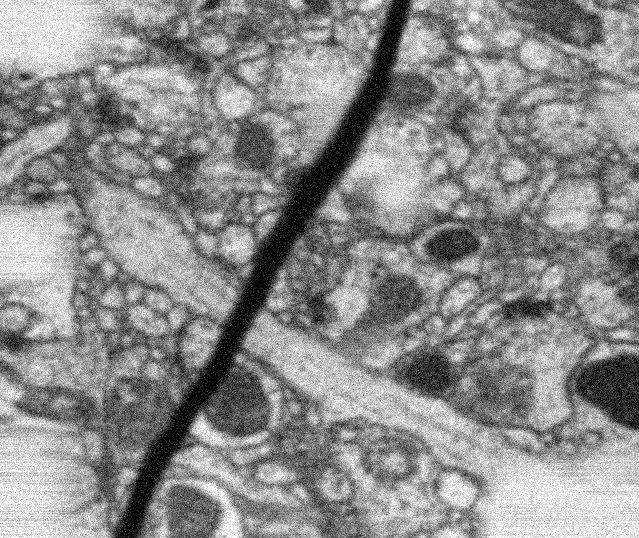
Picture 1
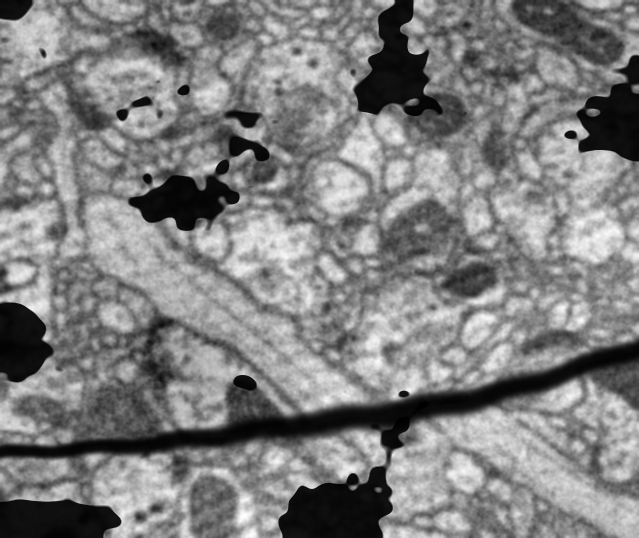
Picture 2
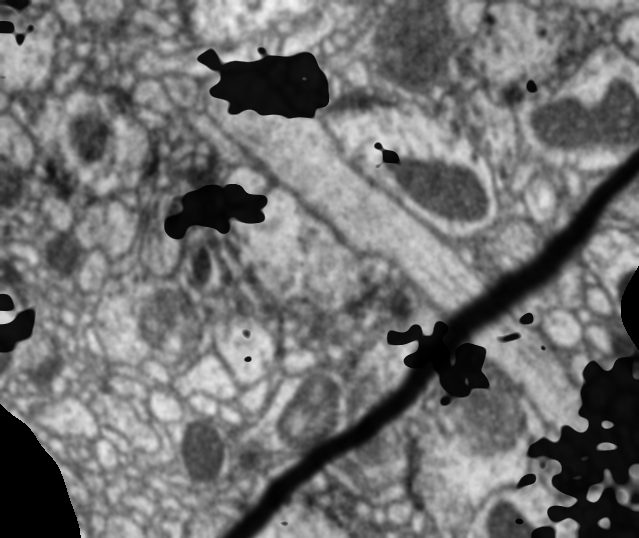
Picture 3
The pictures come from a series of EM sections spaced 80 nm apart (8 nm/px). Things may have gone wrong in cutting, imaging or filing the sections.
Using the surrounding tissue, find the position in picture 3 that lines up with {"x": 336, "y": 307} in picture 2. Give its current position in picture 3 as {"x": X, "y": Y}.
{"x": 361, "y": 305}

